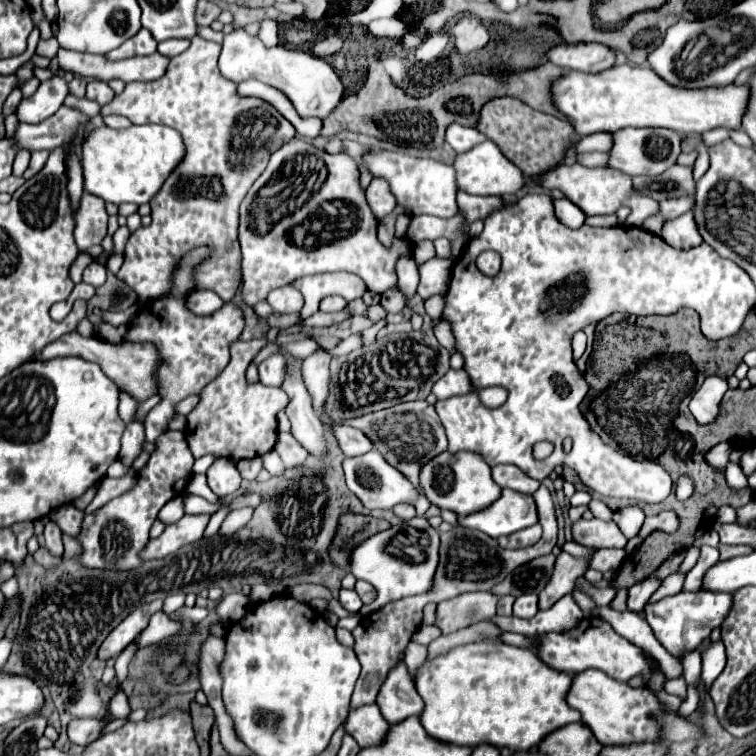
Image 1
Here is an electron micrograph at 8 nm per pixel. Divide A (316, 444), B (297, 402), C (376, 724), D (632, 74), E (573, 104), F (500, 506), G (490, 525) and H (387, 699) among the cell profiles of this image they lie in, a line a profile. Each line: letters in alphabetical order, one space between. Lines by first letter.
A B
C
D E
F G
H

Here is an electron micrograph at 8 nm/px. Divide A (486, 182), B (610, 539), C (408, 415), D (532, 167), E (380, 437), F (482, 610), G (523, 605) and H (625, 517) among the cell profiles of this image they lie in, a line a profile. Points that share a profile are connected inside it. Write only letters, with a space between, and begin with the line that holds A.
A
B
C E
D
F
G
H

